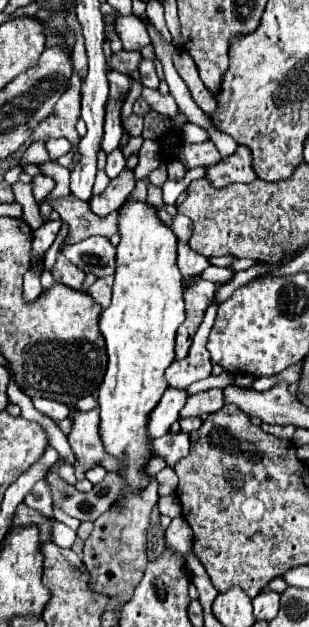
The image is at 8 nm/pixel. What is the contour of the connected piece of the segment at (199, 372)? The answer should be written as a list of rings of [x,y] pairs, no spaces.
[[[209,305],[209,309],[205,311],[203,323],[195,333],[193,345],[189,349],[189,355],[181,361],[173,361],[167,371],[165,371],[165,379],[169,383],[169,387],[177,387],[177,389],[187,389],[191,383],[205,379],[211,375],[211,361],[209,361],[209,353],[205,349],[209,331],[213,327],[213,321],[217,315],[218,305]]]

